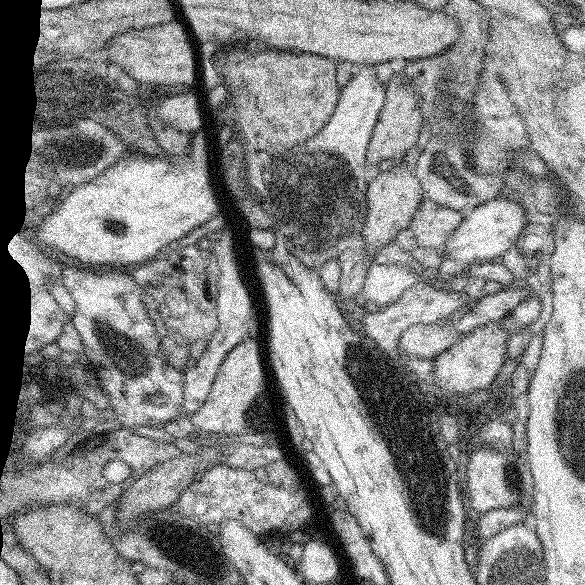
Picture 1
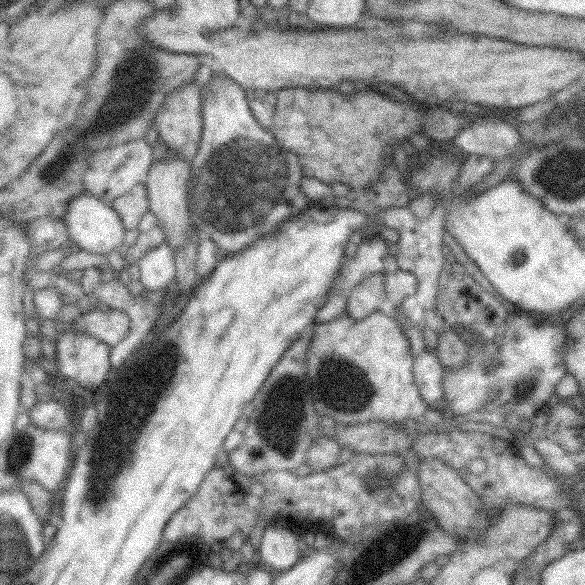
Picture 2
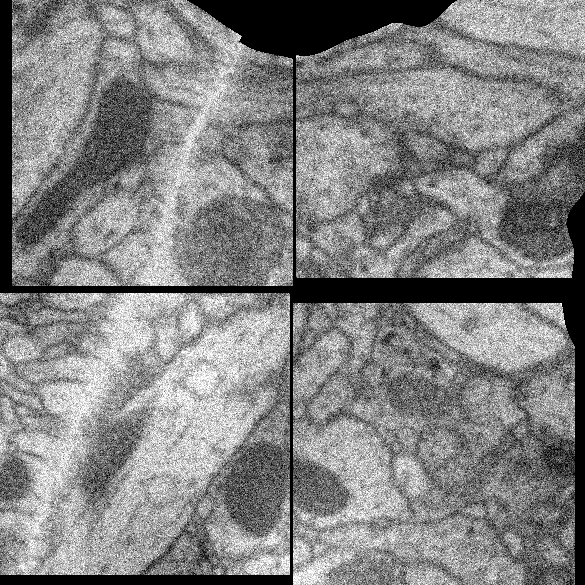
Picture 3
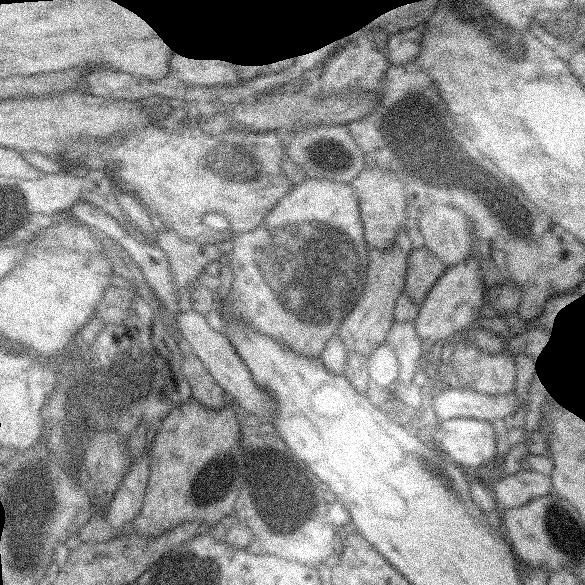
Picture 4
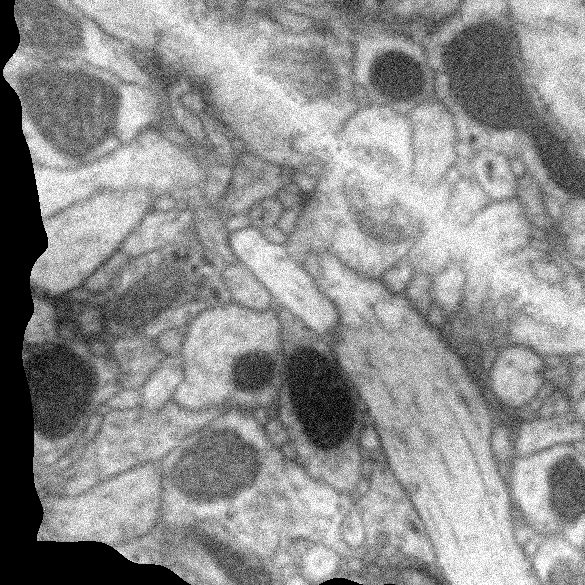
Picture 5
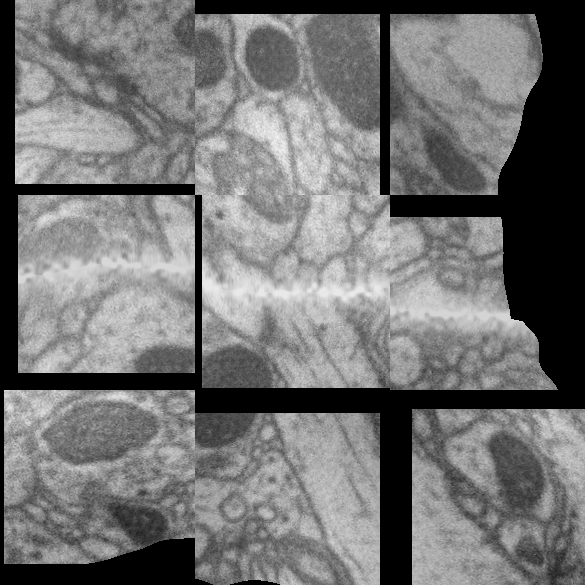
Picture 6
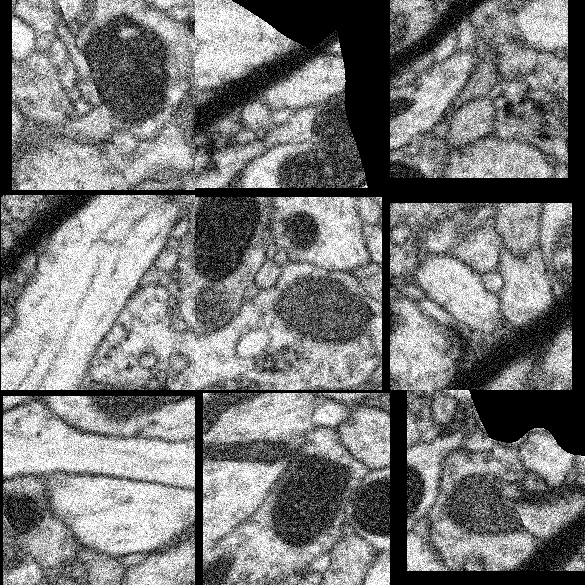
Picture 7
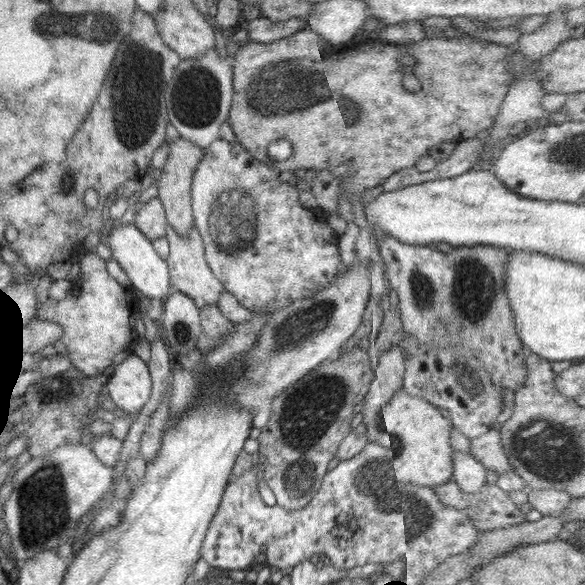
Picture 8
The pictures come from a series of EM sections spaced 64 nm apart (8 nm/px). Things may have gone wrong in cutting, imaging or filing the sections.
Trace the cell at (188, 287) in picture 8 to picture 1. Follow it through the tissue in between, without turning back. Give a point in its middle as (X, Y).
(395, 198)

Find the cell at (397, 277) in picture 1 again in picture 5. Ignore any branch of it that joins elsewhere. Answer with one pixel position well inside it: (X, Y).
(448, 287)

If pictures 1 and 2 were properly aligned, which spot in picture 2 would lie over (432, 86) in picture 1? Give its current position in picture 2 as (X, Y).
(151, 80)

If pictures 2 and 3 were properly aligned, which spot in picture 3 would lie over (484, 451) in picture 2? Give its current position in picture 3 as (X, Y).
(465, 535)

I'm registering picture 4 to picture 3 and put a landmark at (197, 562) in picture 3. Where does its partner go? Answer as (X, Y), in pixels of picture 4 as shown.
(349, 564)

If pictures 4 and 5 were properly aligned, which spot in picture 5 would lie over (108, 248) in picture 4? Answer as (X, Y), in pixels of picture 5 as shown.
(173, 170)

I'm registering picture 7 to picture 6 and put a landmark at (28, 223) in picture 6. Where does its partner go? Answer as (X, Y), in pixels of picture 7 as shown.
(49, 562)

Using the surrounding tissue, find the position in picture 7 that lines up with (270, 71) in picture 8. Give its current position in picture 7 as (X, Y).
(476, 483)

